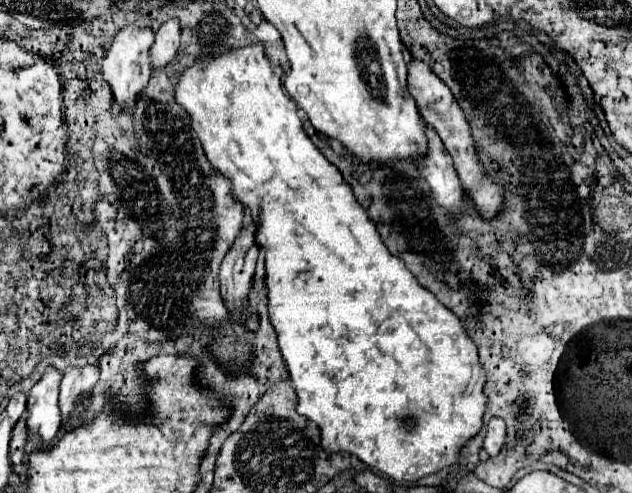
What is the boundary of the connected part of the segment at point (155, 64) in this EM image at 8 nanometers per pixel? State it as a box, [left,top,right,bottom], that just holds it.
[150,20,180,68]

